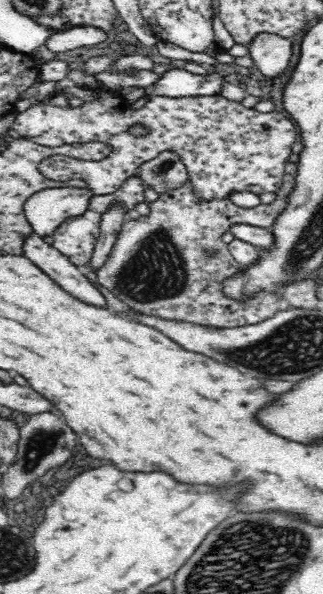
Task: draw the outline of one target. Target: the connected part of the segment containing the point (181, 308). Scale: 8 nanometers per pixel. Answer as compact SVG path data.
M293 162L285 163L282 184L271 203L259 203L255 207L243 208L231 202L229 198L203 199L194 194L190 178L179 185L177 189L169 189L159 193L155 201L146 201L150 209L147 215L140 215L137 219L127 218L121 225L117 241L111 247L103 265L96 270L97 281L107 288L119 300L125 302L129 308L141 314L159 317L163 320L185 321L207 327L239 327L253 325L269 319L284 309L284 300L277 295L259 293L247 302L232 301L222 296L222 283L225 277L233 275L235 271L243 269L235 261L226 244L221 242L221 235L229 231L233 223L246 223L257 227L269 228L275 217L285 207L285 195L291 191L293 175L297 173L297 166Z

